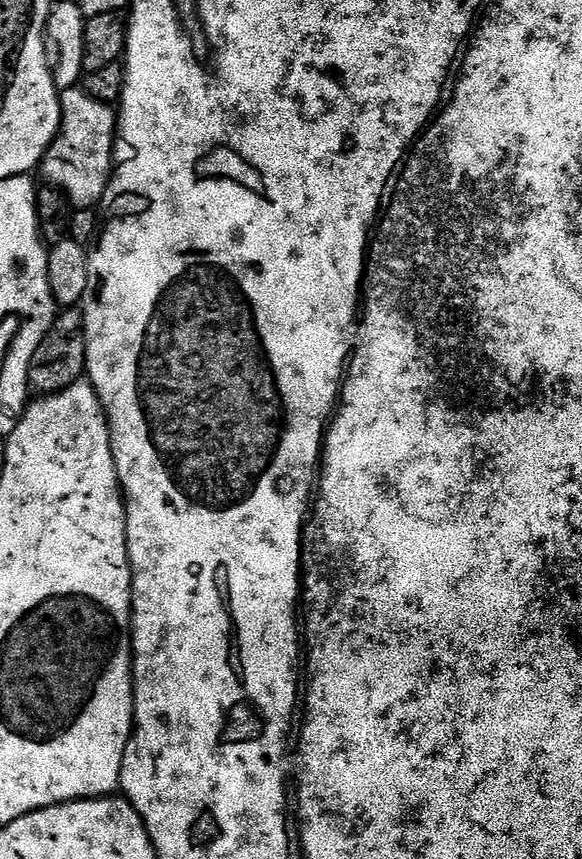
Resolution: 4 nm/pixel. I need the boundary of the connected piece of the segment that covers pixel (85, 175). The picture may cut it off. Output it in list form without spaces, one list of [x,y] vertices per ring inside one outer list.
[[[83,87],[65,88],[60,92],[60,130],[52,140],[48,153],[44,155],[42,169],[49,185],[60,189],[68,198],[68,203],[73,209],[95,209],[104,199],[104,191],[108,188],[108,182],[112,179],[114,171],[114,159],[112,160],[112,140],[118,136],[118,116],[113,105],[103,104],[90,94],[86,94]]]

